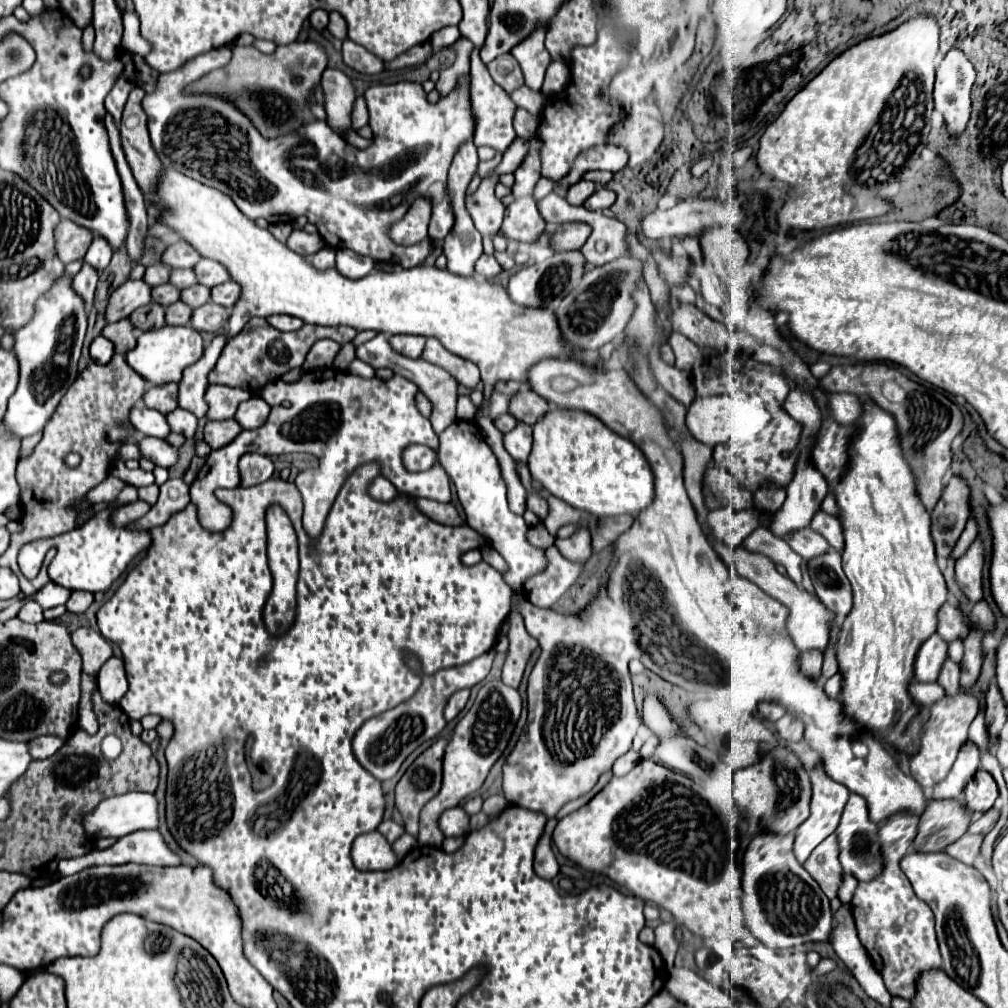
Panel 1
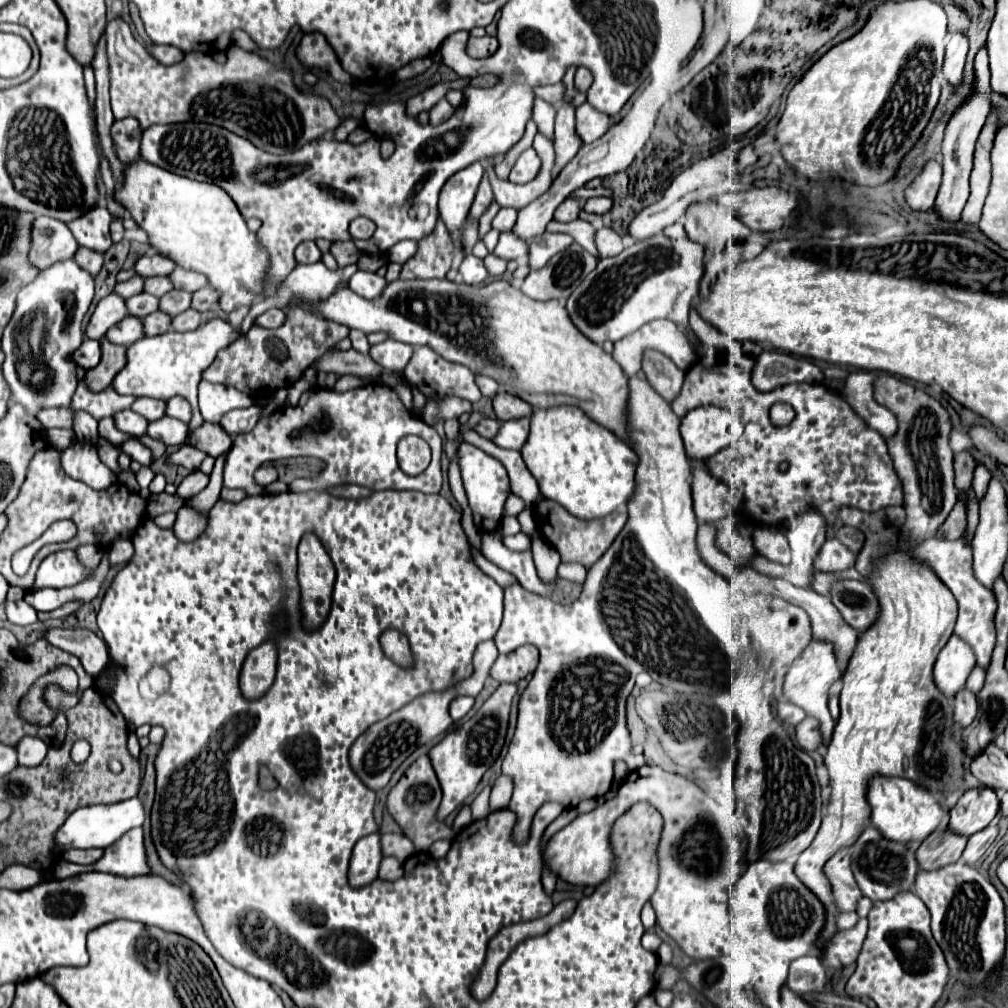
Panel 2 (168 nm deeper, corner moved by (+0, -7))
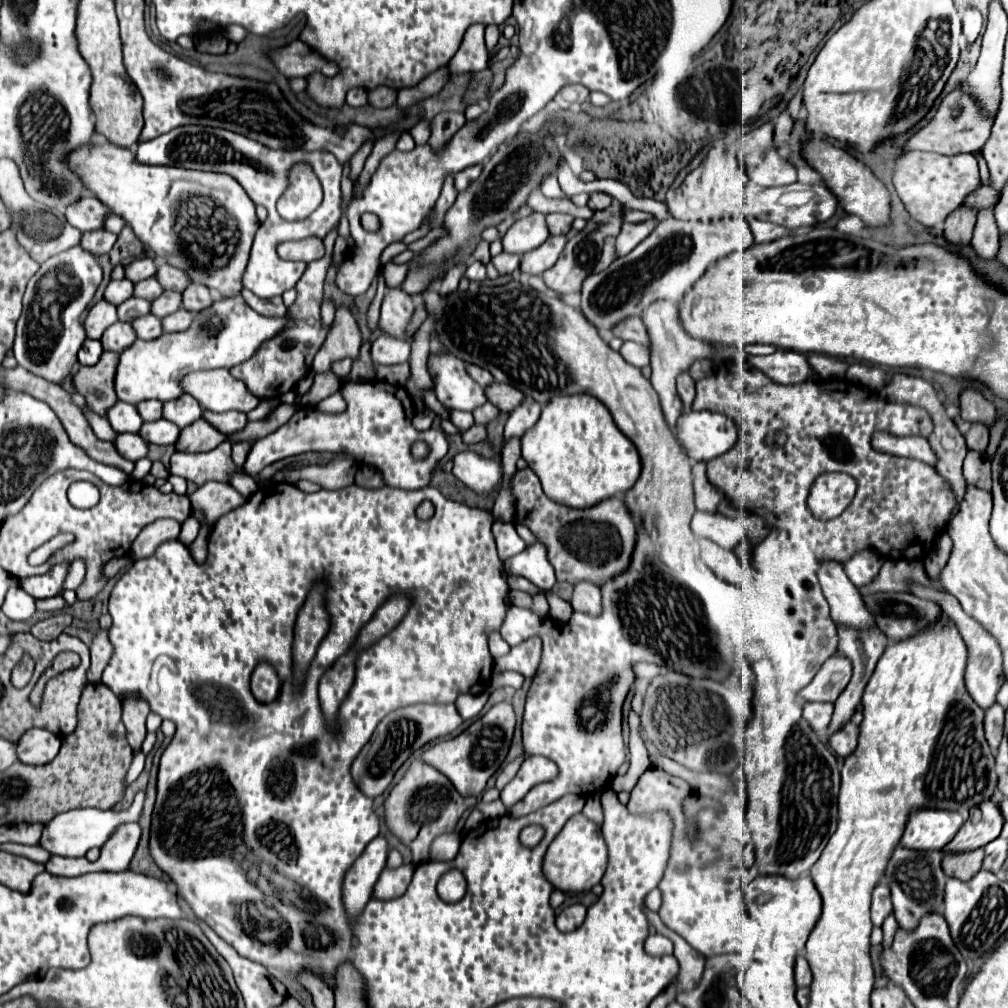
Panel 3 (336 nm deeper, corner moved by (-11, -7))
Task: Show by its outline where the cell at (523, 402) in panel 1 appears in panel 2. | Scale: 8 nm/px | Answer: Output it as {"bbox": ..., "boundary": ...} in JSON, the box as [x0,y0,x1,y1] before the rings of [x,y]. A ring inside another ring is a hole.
{"bbox":[493,390,533,420],"boundary":[[[503,390],[493,398],[493,408],[495,408],[495,414],[499,420],[517,420],[517,418],[525,418],[525,416],[533,414],[531,404],[527,404],[525,400],[517,398],[513,394],[507,394]]]}

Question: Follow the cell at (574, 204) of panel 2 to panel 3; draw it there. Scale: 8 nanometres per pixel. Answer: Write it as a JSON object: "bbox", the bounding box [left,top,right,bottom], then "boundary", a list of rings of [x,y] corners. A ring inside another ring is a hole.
{"bbox":[548,214,572,236],"boundary":[[[548,214],[548,230],[552,236],[560,236],[560,234],[568,234],[572,228],[572,216],[568,214]]]}

